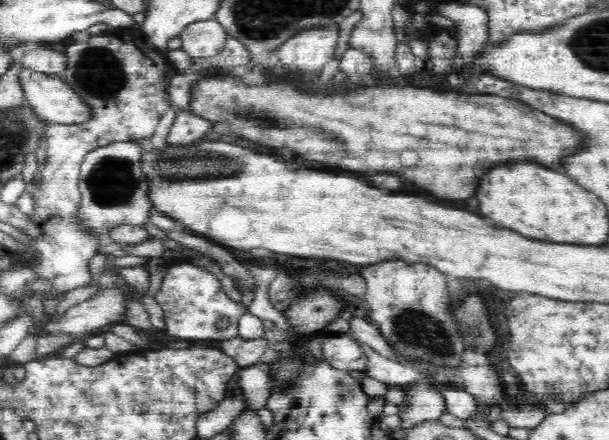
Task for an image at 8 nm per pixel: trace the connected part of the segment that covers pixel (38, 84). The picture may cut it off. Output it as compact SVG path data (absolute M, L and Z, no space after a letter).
M22 68L18 77L20 77L22 89L24 89L26 103L33 108L33 111L38 116L50 124L76 125L86 122L86 120L90 120L93 117L90 106L81 100L81 95L78 95L77 91L64 78L58 75L36 72L27 68Z

